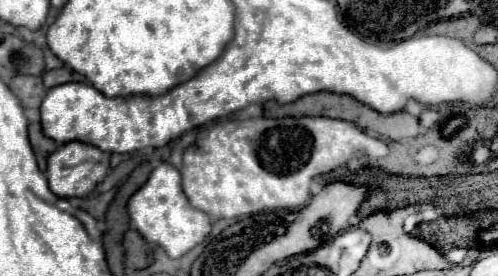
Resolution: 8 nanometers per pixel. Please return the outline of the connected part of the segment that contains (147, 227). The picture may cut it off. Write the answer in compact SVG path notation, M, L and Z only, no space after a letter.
M166 162L160 164L150 174L146 184L130 196L126 212L130 216L132 226L142 234L142 238L146 242L162 246L170 258L180 258L188 250L198 246L210 234L212 224L214 224L210 216L190 206L180 186L180 172L172 164L166 164Z

